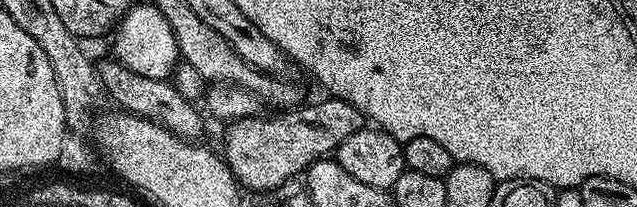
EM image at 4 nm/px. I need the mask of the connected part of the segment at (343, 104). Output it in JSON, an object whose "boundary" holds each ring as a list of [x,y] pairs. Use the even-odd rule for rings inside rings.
{"boundary":[[[334,96],[324,98],[326,99],[318,103],[305,104],[294,110],[277,114],[280,115],[277,118],[257,115],[252,118],[233,120],[227,126],[229,129],[222,151],[227,167],[238,180],[241,188],[252,191],[270,191],[284,184],[290,177],[296,174],[299,176],[315,160],[325,158],[328,154],[335,152],[348,136],[365,126],[366,118],[355,106]]]}

